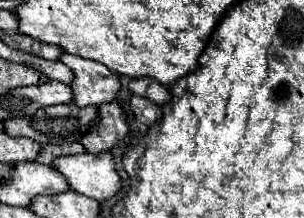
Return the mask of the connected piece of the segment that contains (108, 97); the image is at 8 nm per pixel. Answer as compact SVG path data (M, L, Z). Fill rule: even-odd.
M63 54L61 62L65 62L73 72L75 80L71 82L77 106L101 106L107 102L113 102L119 94L121 82L115 72L105 68L101 62L85 60L81 56Z

